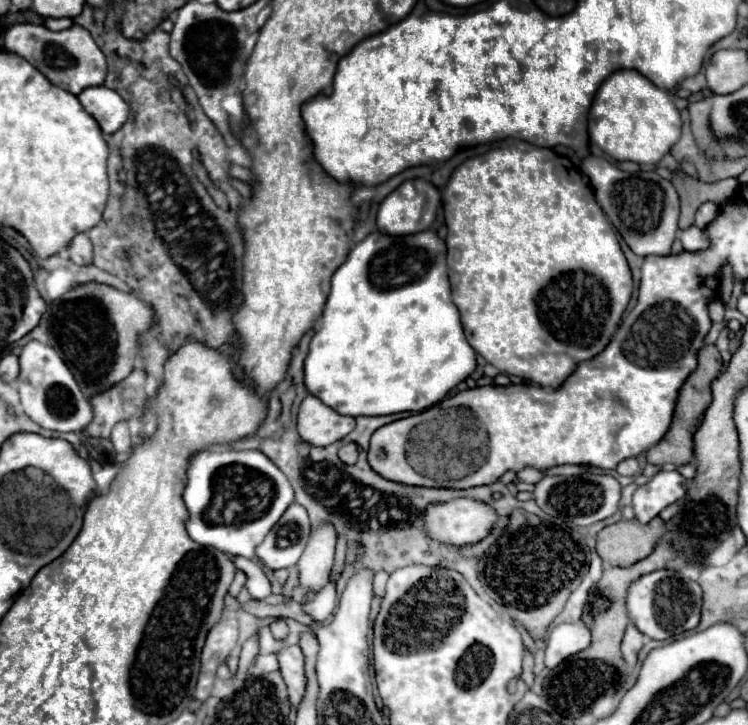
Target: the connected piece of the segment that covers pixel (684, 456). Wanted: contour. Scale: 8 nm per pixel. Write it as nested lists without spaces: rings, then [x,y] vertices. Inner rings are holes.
[[[703,346],[699,352],[699,366],[697,370],[689,376],[689,380],[683,384],[679,398],[677,398],[677,408],[673,414],[673,424],[669,428],[669,432],[661,438],[661,442],[657,442],[653,448],[647,450],[647,462],[649,464],[673,464],[673,466],[683,466],[693,462],[693,432],[697,432],[697,428],[703,422],[703,414],[711,404],[711,382],[719,376],[721,372],[721,354],[715,346]]]

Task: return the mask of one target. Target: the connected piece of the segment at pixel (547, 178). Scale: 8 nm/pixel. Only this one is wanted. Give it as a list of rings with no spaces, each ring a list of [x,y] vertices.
[[[517,142],[507,148],[495,148],[483,156],[465,160],[451,176],[447,184],[447,194],[443,194],[443,202],[447,204],[447,246],[449,246],[449,282],[451,282],[451,294],[453,302],[461,312],[461,324],[465,330],[465,336],[469,344],[475,348],[477,354],[481,354],[489,364],[499,368],[505,374],[521,376],[525,382],[559,388],[565,378],[573,372],[573,368],[547,368],[549,364],[543,364],[543,356],[559,356],[567,354],[573,362],[583,362],[589,358],[595,358],[605,350],[609,344],[633,292],[633,278],[629,264],[625,260],[625,254],[619,246],[619,240],[615,236],[613,226],[609,224],[607,216],[601,212],[593,190],[585,181],[579,169],[565,156],[559,155],[553,149],[539,148],[529,142]]]

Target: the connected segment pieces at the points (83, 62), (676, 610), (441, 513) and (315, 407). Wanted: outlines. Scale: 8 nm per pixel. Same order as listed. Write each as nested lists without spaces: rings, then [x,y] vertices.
[[[15,24],[5,34],[5,48],[29,60],[29,64],[33,64],[39,72],[43,72],[55,86],[75,96],[81,94],[85,88],[101,86],[105,82],[105,74],[107,74],[105,56],[91,38],[89,30],[85,30],[83,26],[73,24],[67,30],[51,32],[45,26]]]
[[[655,570],[635,580],[627,590],[627,614],[639,632],[653,640],[667,640],[697,628],[701,620],[701,586],[677,570]]]
[[[453,498],[449,502],[439,502],[439,504],[429,504],[425,514],[423,514],[423,532],[443,544],[455,544],[455,546],[467,546],[467,544],[477,544],[481,542],[491,528],[497,522],[497,512],[479,500],[471,498]]]
[[[309,394],[301,402],[297,416],[299,436],[313,446],[327,446],[337,440],[343,440],[355,428],[353,416],[343,416],[323,404],[317,396]]]

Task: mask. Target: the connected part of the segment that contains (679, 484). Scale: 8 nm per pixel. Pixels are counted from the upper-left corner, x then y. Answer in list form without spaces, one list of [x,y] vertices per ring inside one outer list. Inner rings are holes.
[[[659,470],[647,484],[633,494],[635,518],[641,524],[653,520],[663,508],[671,506],[687,494],[687,480],[677,470]]]

